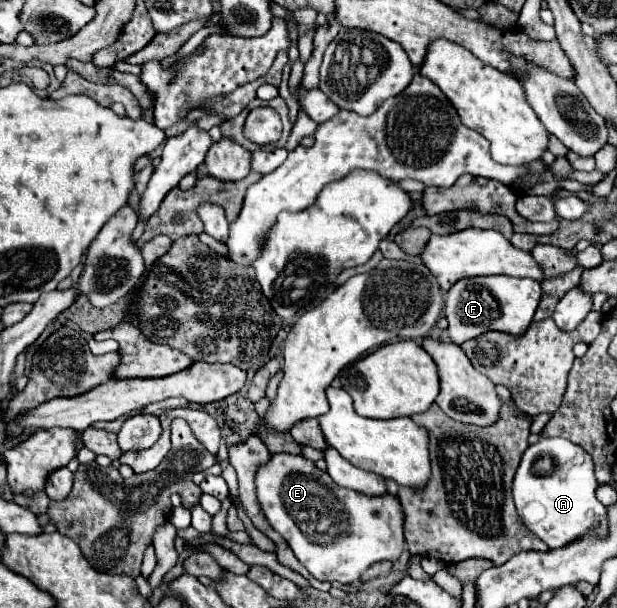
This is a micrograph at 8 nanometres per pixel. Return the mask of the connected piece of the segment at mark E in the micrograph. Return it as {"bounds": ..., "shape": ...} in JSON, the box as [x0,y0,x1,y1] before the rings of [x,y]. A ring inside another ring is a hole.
{"bounds":[255,453,405,583],"shape":[[[289,453],[271,455],[271,461],[267,465],[261,465],[261,469],[257,469],[255,479],[257,479],[257,497],[269,525],[279,535],[283,535],[283,539],[289,543],[301,565],[319,581],[349,583],[349,577],[361,577],[361,573],[375,561],[385,559],[395,561],[405,547],[403,507],[399,505],[399,499],[395,499],[393,495],[365,497],[357,491],[339,487],[327,475],[327,471],[317,469],[313,461]]]}

